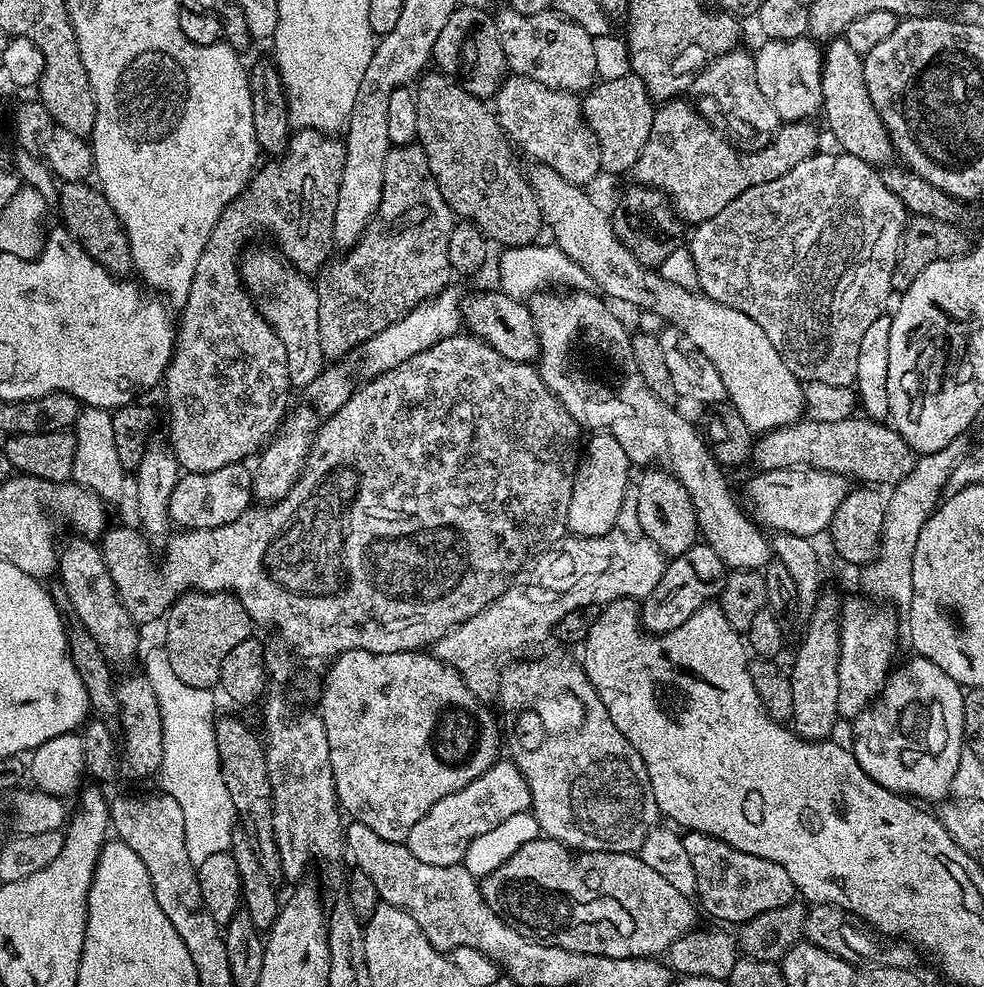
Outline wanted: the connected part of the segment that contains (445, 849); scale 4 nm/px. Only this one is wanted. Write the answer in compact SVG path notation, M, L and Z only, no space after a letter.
M500 758L491 768L485 770L478 778L474 778L474 782L462 786L462 790L454 794L446 794L446 798L438 798L438 802L434 802L434 806L430 806L430 810L422 814L418 822L414 822L414 830L410 830L406 843L414 858L419 858L422 862L430 862L430 866L454 866L463 861L466 846L474 838L478 838L478 834L486 834L486 830L494 830L498 822L506 822L506 818L519 812L527 812L531 807L530 786L520 773L520 767L512 763L511 759Z

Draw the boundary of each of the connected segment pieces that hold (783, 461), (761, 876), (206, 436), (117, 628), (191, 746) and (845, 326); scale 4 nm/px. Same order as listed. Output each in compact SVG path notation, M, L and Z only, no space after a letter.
M802 418L795 424L787 424L781 428L774 429L773 432L763 433L752 445L751 463L756 463L755 466L761 472L769 472L770 470L778 470L779 468L817 468L823 472L837 472L839 476L845 478L853 478L857 476L858 481L863 482L868 486L881 486L880 484L888 484L887 486L894 486L898 482L902 482L902 478L906 478L910 474L910 470L916 465L918 459L917 453L913 452L912 448L905 440L896 433L896 429L889 426L887 423L879 420L869 420L867 418L851 418L849 420L838 422L820 422L809 418Z
M685 831L682 839L686 846L686 855L690 858L690 866L694 866L699 907L703 911L705 908L714 919L725 920L728 924L739 926L766 910L778 910L778 906L786 906L797 899L798 893L794 882L790 882L790 874L786 874L786 870L782 866L761 856L734 850L734 846L730 846L726 841L715 840L713 836L705 832Z
M302 128L289 135L284 155L268 163L272 164L265 168L263 165L253 172L244 191L218 218L202 250L202 258L198 258L198 266L194 266L194 282L190 282L190 294L179 313L180 320L178 316L176 347L172 349L172 361L164 372L162 389L168 395L166 440L184 472L213 472L222 470L222 466L247 461L247 456L267 444L281 427L285 419L284 411L288 408L290 385L286 370L286 346L282 346L282 338L278 338L272 325L262 318L252 303L248 289L240 283L238 257L245 243L244 235L251 228L257 228L273 236L276 239L273 240L275 247L298 271L305 274L319 273L329 263L328 251L334 248L334 210L338 210L338 186L342 186L344 165L343 139L319 132L316 128Z
M79 534L71 537L58 552L58 577L64 583L64 592L68 595L68 604L72 607L71 615L90 630L90 638L98 644L98 650L108 659L109 665L128 664L136 656L136 647L140 636L136 621L130 618L126 606L118 598L118 590L110 578L105 566L104 556L91 539Z
M160 646L145 654L142 674L154 689L154 698L158 700L158 710L162 716L159 787L167 796L174 798L182 810L182 826L186 828L186 854L190 854L192 864L198 865L213 854L229 851L232 833L238 828L234 802L230 802L230 793L226 791L226 782L222 782L222 770L218 762L217 693L210 688L186 686L186 682L174 674L170 658Z
M817 151L816 155L806 158L802 162L798 162L798 166L794 166L794 170L790 170L786 174L782 174L782 178L774 178L774 182L766 182L762 186L750 186L750 190L746 190L742 194L738 194L738 198L734 198L734 202L730 202L730 206L726 206L726 210L719 212L714 218L710 218L706 222L695 225L693 234L690 236L690 247L692 249L692 257L694 258L694 270L696 271L696 282L699 291L709 296L712 300L722 302L726 306L730 306L734 310L742 310L742 314L746 314L750 318L754 318L754 322L758 322L758 326L762 326L762 330L766 330L766 338L770 338L770 342L774 342L774 350L778 350L778 354L782 354L782 362L786 362L786 366L790 366L790 370L801 382L822 382L826 386L842 386L843 388L855 385L856 375L858 374L858 350L862 346L862 337L866 334L866 329L878 322L880 316L885 315L888 299L894 296L892 287L892 275L894 274L894 266L896 259L900 256L900 241L904 239L904 229L910 219L910 213L904 207L904 203L898 198L898 194L894 194L894 190L890 190L886 186L886 182L882 182L880 172L871 164L867 164L862 158L850 156L847 154L839 154L835 156L832 152Z

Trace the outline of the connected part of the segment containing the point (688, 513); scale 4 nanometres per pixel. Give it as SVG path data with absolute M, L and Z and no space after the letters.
M652 466L641 472L644 473L641 474L640 481L635 481L634 487L638 494L638 522L644 539L654 541L659 546L660 551L668 558L690 550L690 546L694 546L698 542L696 511L690 494L686 494L686 488L682 486L682 482L678 477L672 475L663 467Z

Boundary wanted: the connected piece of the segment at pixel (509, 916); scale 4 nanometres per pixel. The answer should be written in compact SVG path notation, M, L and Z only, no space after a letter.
M541 838L534 842L526 842L526 846L522 846L522 850L510 854L510 858L506 858L506 862L502 862L502 866L498 866L498 870L494 870L489 876L483 877L479 881L479 885L486 906L490 906L490 910L494 910L494 914L498 918L502 918L502 922L506 922L506 926L518 930L518 934L536 940L540 944L558 946L562 950L570 950L587 956L605 956L615 960L656 958L667 953L672 943L695 929L698 924L696 922L697 905L689 897L678 894L678 890L674 890L674 886L670 886L670 882L666 882L666 878L662 878L662 874L657 874L651 866L646 866L646 862L642 862L640 855L630 852L581 852L577 854L562 842Z

